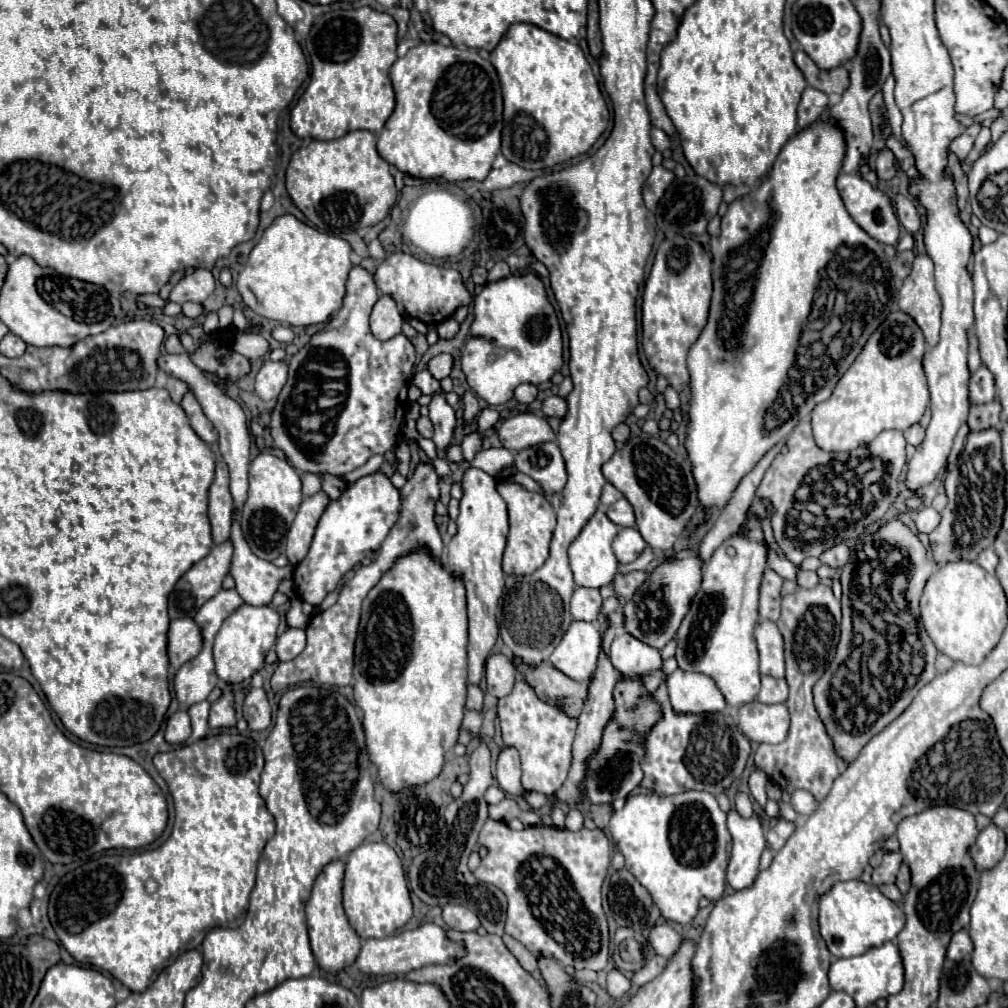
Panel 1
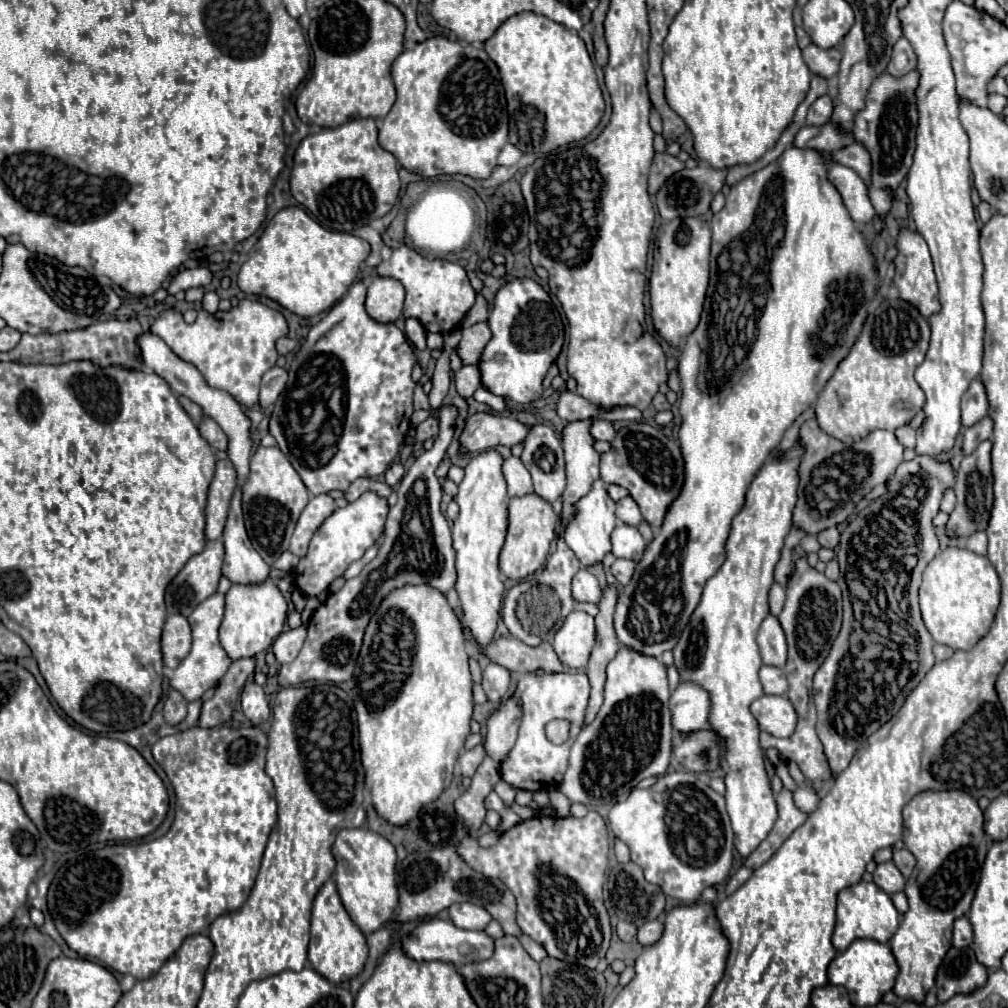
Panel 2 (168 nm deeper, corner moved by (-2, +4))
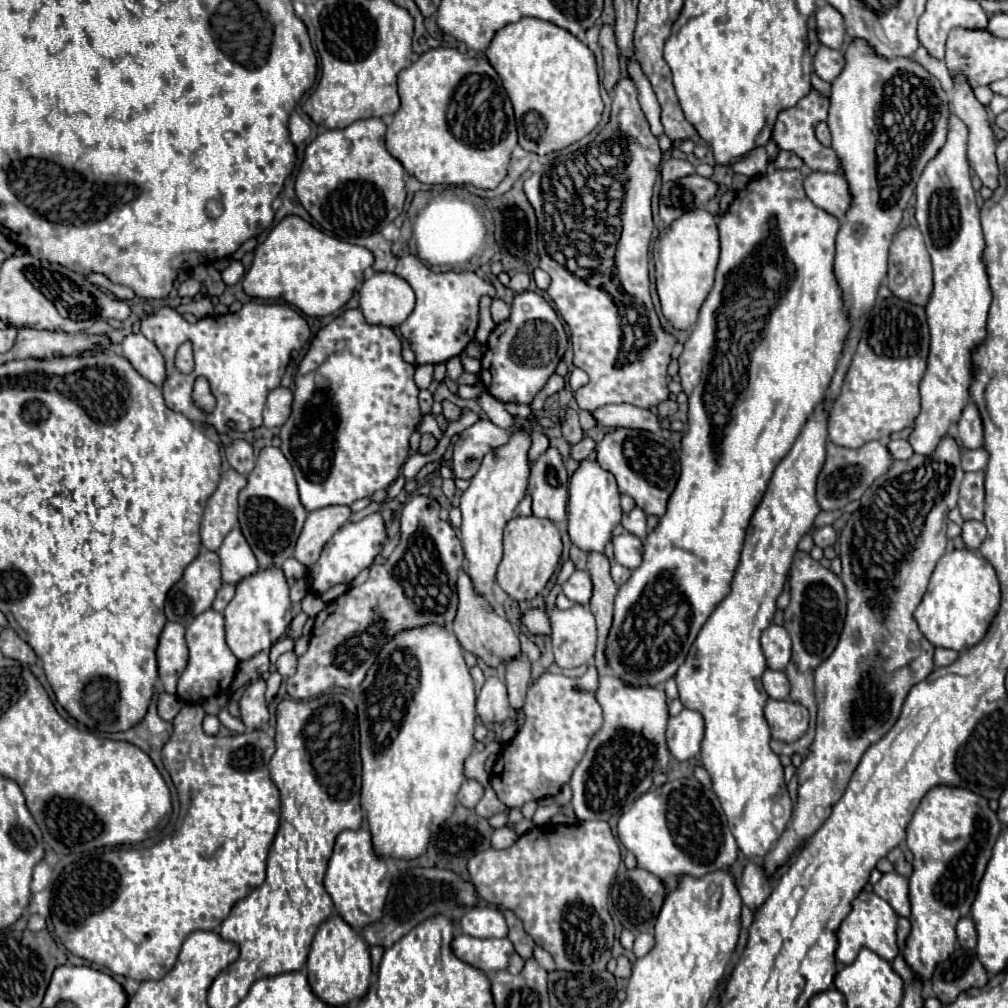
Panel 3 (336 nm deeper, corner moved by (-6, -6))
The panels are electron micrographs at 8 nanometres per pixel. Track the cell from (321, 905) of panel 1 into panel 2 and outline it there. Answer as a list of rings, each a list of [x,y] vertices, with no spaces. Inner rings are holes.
[[[326,881],[316,893],[312,905],[312,929],[308,947],[308,961],[312,969],[318,971],[322,977],[326,977],[330,983],[342,983],[356,977],[362,971],[366,957],[368,957],[368,947],[364,933],[352,923],[350,915],[346,915],[346,909],[338,899],[334,881]]]

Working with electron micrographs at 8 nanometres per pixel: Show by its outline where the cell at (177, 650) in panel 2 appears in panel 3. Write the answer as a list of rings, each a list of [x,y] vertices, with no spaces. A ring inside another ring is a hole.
[[[166,623],[156,647],[158,675],[164,683],[164,691],[174,695],[176,681],[188,663],[188,647],[184,641],[184,627],[178,623]]]

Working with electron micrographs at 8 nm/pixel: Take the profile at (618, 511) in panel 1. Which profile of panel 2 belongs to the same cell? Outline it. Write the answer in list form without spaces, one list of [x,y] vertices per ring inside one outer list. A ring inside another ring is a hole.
[[[628,495],[624,499],[620,499],[616,503],[616,517],[622,521],[622,523],[628,523],[628,525],[634,525],[638,527],[640,521],[642,521],[642,515],[640,515],[640,509],[636,505],[636,501]]]

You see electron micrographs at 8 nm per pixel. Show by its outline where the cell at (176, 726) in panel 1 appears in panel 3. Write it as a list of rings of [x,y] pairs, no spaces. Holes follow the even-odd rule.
[[[160,693],[158,695],[158,715],[164,721],[172,721],[176,717],[176,713],[180,711],[182,703],[176,695],[168,695],[168,693]]]

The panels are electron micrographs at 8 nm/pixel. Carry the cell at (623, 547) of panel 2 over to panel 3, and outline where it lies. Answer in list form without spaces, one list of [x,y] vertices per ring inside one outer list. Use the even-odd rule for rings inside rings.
[[[622,533],[618,537],[614,537],[614,559],[616,563],[628,567],[628,569],[636,569],[642,563],[642,541],[638,537],[634,537],[632,533]]]

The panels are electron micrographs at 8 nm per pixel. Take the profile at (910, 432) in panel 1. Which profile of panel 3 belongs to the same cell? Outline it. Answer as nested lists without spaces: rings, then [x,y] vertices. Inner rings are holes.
[[[894,439],[894,441],[890,441],[888,449],[890,449],[890,455],[894,459],[900,459],[900,461],[906,461],[906,459],[910,459],[914,455],[914,451],[912,451],[912,447],[910,447],[910,443],[906,439]]]

